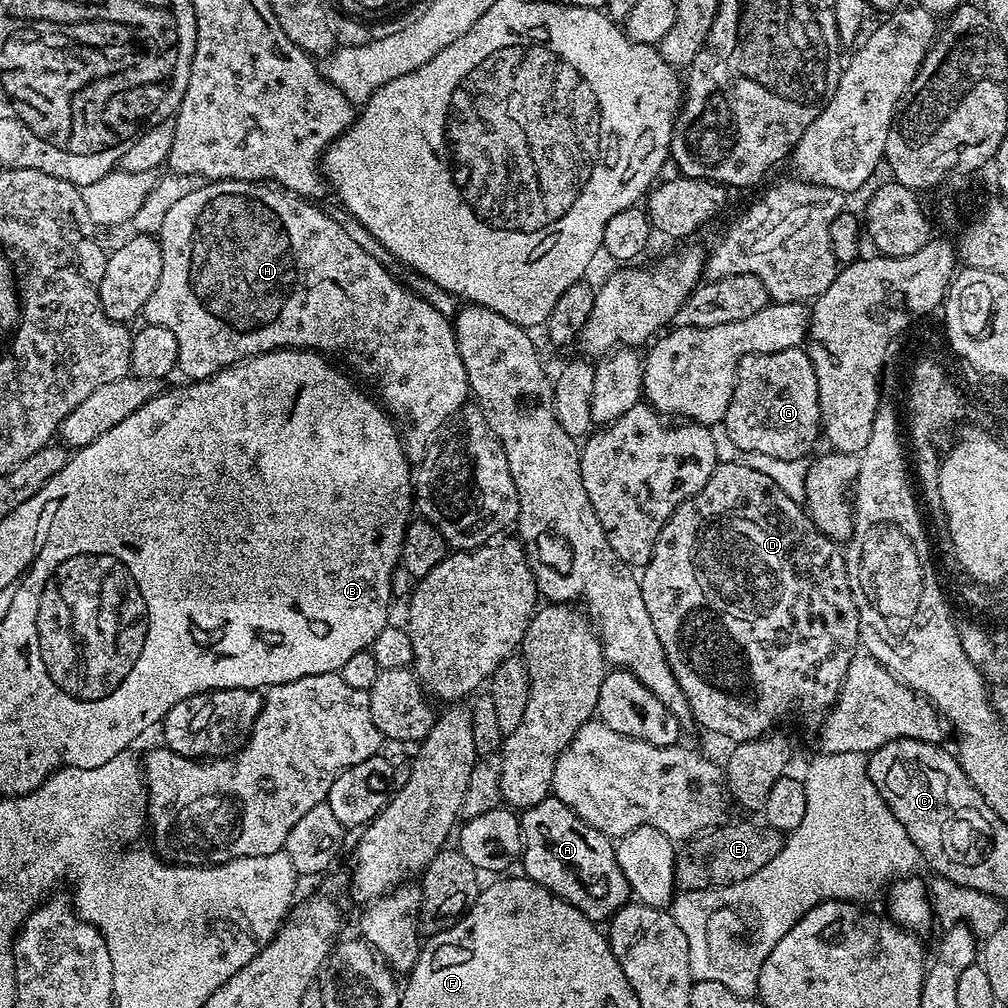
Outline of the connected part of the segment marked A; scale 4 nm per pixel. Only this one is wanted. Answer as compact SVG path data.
M549 795L538 806L530 806L519 813L520 829L524 839L522 853L523 875L538 886L550 890L558 898L562 898L570 906L574 906L586 918L594 922L611 921L612 916L623 904L629 903L630 893L626 876L622 874L622 866L618 866L616 845L613 837L602 834L594 826L590 826L582 818L574 814L554 795Z

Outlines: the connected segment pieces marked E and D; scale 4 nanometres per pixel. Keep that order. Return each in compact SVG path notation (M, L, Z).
M724 822L707 832L701 832L677 851L677 889L689 892L737 884L750 878L750 874L758 874L758 870L762 870L762 866L766 866L766 862L770 862L774 854L778 854L778 850L782 850L786 836L777 828L769 828L760 822L757 824L728 823Z
M717 463L716 468L712 472L712 476L706 482L706 486L702 486L702 490L698 494L694 494L686 502L682 502L682 506L678 506L678 510L666 522L666 526L662 526L662 530L658 534L658 542L654 542L654 550L650 562L645 564L642 569L642 575L639 577L640 589L642 590L642 602L646 602L646 611L650 614L650 622L654 622L654 630L658 634L658 642L662 642L664 647L664 657L668 660L670 670L674 674L674 678L678 682L678 686L682 686L682 694L686 694L686 702L692 711L692 719L698 725L701 724L708 732L717 732L720 736L725 736L731 742L739 742L741 740L756 740L759 736L766 736L769 732L777 727L776 724L783 716L788 716L791 712L796 712L796 716L804 724L809 724L812 730L819 729L824 723L825 716L828 715L828 709L835 704L840 691L842 690L842 682L846 678L846 670L850 666L852 657L857 655L858 645L860 644L860 623L858 622L858 610L856 603L852 597L850 590L850 582L848 581L848 571L846 570L846 562L844 561L844 552L841 545L837 541L832 540L826 534L822 534L813 522L812 517L802 507L801 501L795 500L787 496L777 484L770 478L766 478L766 474L762 474L758 470L750 470L750 466L738 466L737 464L721 464Z

